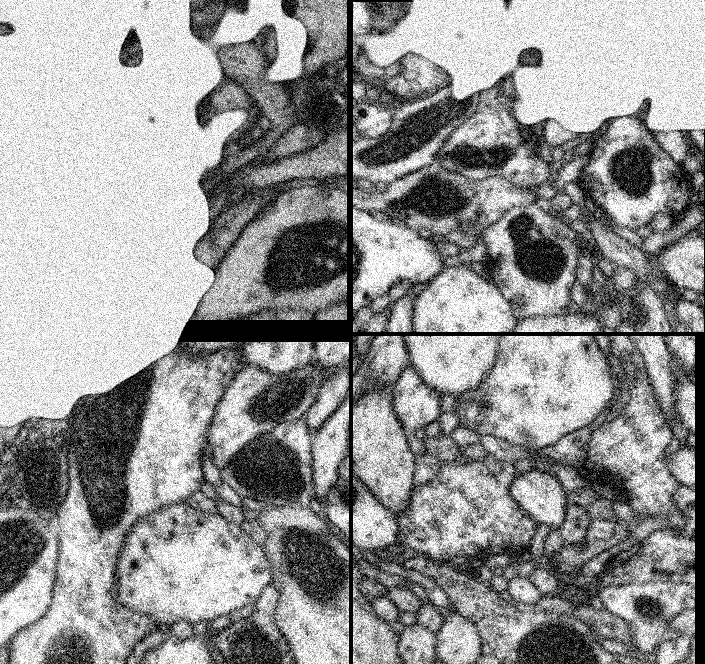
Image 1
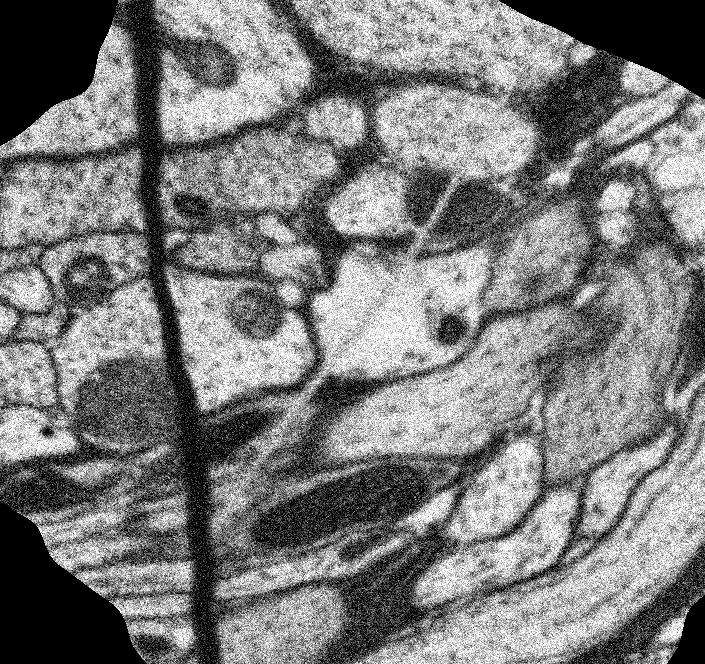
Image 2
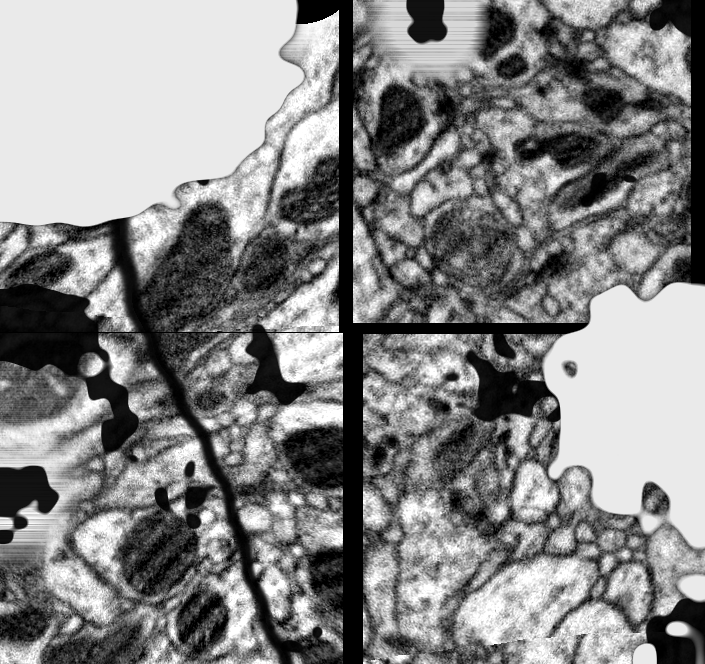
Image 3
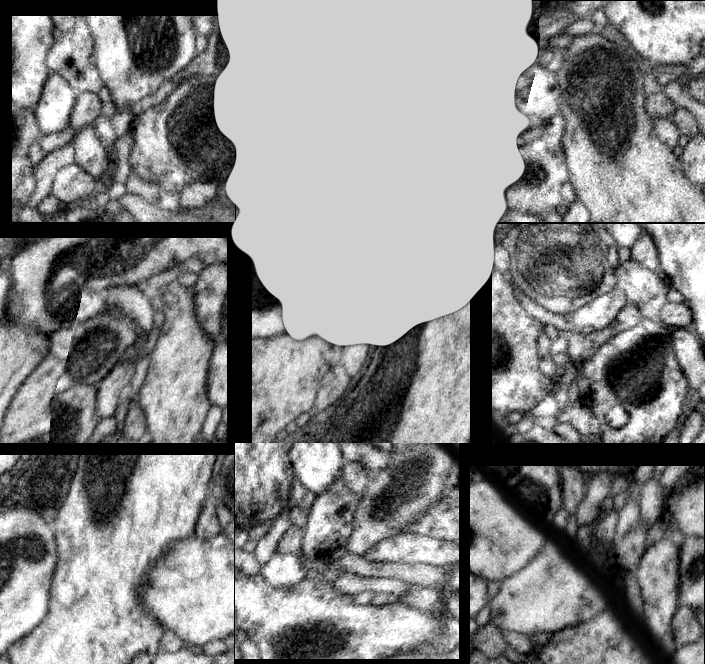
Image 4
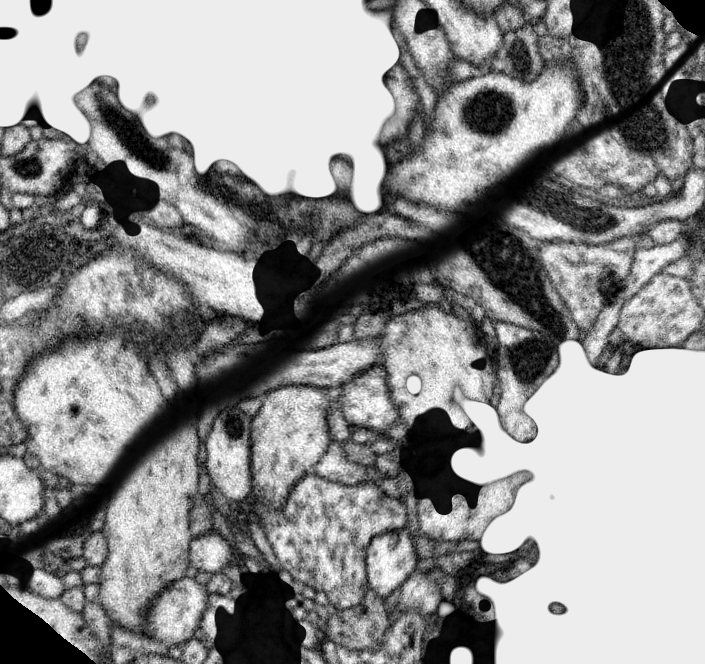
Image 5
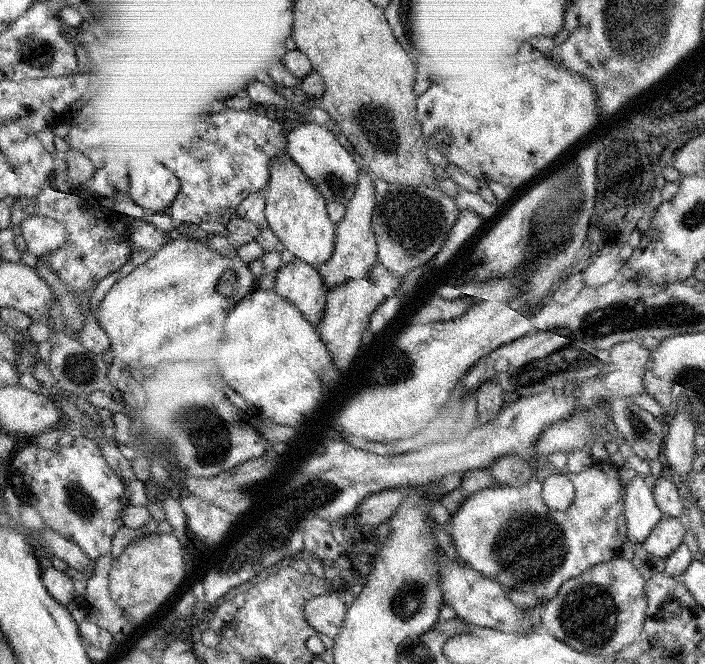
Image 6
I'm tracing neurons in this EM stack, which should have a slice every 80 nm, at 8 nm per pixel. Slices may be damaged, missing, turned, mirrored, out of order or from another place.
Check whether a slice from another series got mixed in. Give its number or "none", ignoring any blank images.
2

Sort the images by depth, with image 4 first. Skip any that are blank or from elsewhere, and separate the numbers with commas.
4, 3, 1, 6, 5

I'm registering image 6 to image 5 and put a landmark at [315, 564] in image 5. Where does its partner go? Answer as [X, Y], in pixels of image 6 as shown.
[210, 130]

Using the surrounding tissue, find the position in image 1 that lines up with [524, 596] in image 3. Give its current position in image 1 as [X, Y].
[534, 406]

